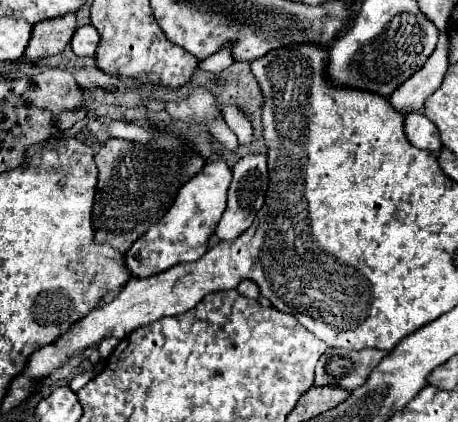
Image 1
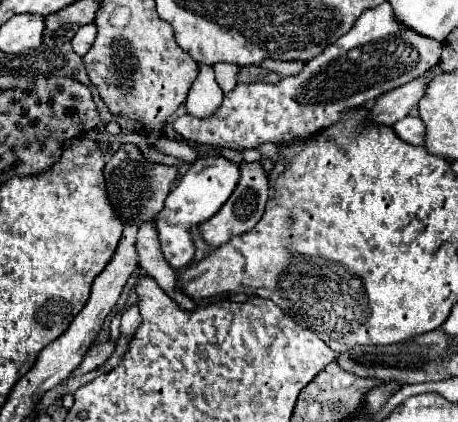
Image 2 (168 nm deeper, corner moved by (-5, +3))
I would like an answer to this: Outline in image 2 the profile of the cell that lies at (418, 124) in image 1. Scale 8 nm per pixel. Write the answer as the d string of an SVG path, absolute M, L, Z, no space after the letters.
M405 117L393 125L393 131L399 139L409 145L423 145L425 141L425 127L419 117Z

